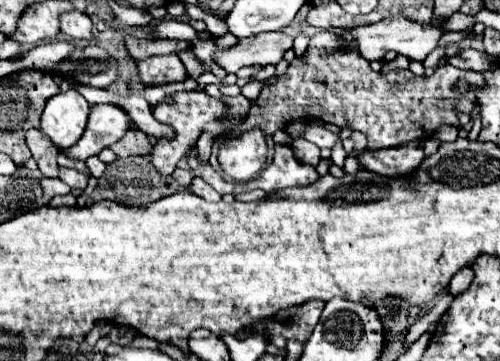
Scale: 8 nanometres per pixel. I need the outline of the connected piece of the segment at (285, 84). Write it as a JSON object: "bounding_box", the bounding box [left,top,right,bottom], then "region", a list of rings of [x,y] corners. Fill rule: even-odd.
{"bounding_box":[239,31,483,149],"region":[[[321,31],[311,37],[303,59],[295,59],[273,87],[263,87],[259,97],[251,99],[249,113],[239,124],[239,135],[251,131],[253,127],[272,134],[272,129],[285,129],[289,121],[315,119],[363,131],[367,135],[369,149],[395,147],[411,139],[427,139],[443,123],[457,127],[457,113],[463,111],[471,115],[477,107],[477,93],[483,87],[483,73],[457,69],[449,63],[439,65],[431,77],[417,77],[411,71],[397,71],[391,75],[375,73],[359,49],[343,47],[343,37],[339,33]],[[389,79],[397,79],[397,83],[391,83]],[[459,79],[469,83],[465,93],[455,89]]]}

